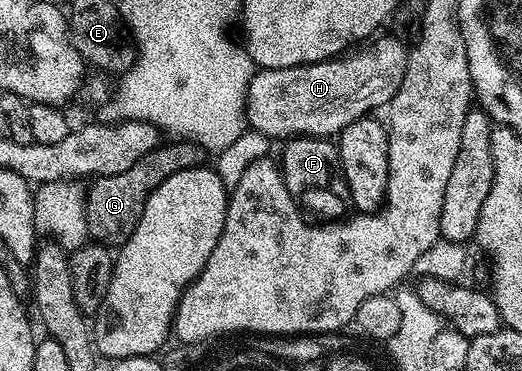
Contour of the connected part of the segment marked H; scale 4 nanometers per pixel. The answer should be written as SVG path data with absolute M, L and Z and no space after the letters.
M380 35L371 42L376 44L363 46L368 48L360 52L352 51L333 60L322 60L320 64L296 68L259 68L247 91L249 128L275 142L283 142L293 136L331 138L353 121L374 113L374 108L386 109L401 86L401 78L405 78L409 51L400 37L386 35Z

